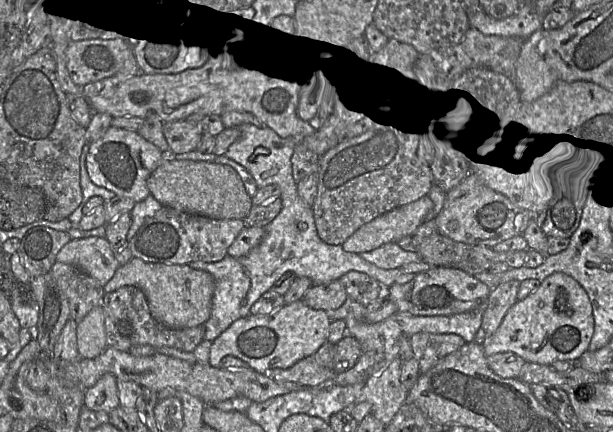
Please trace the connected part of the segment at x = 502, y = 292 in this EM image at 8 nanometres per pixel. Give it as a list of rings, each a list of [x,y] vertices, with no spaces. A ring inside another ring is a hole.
[[[511,280],[491,290],[486,300],[481,326],[475,336],[475,343],[483,346],[499,328],[507,311],[518,301],[520,283]]]

